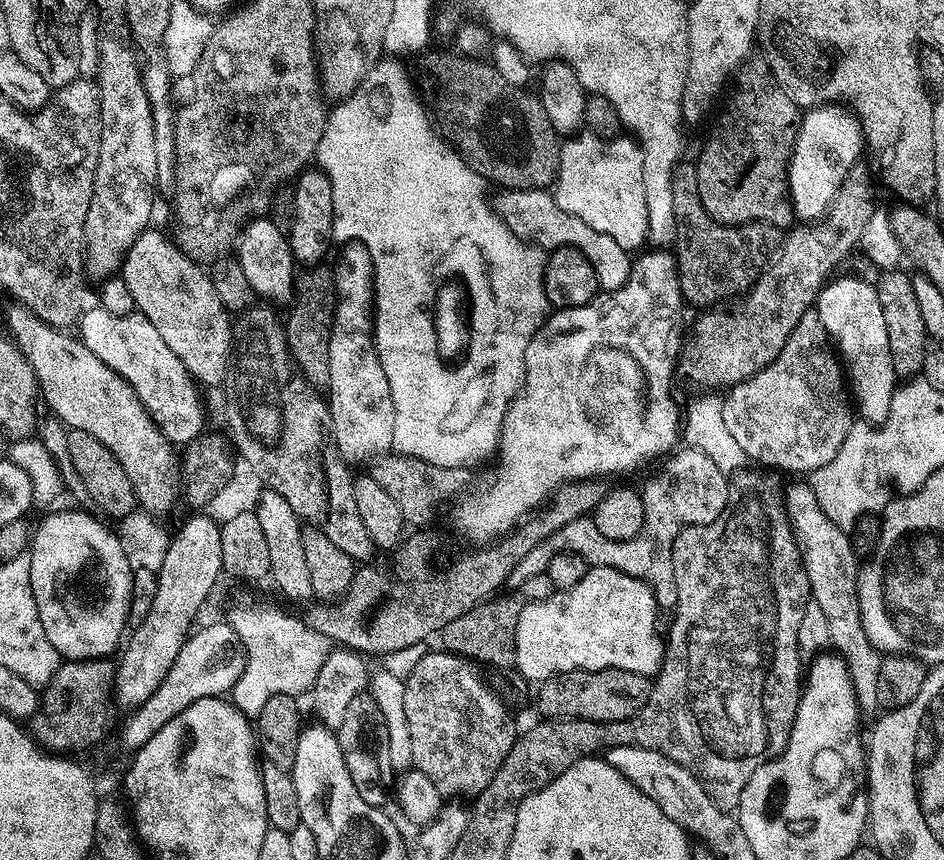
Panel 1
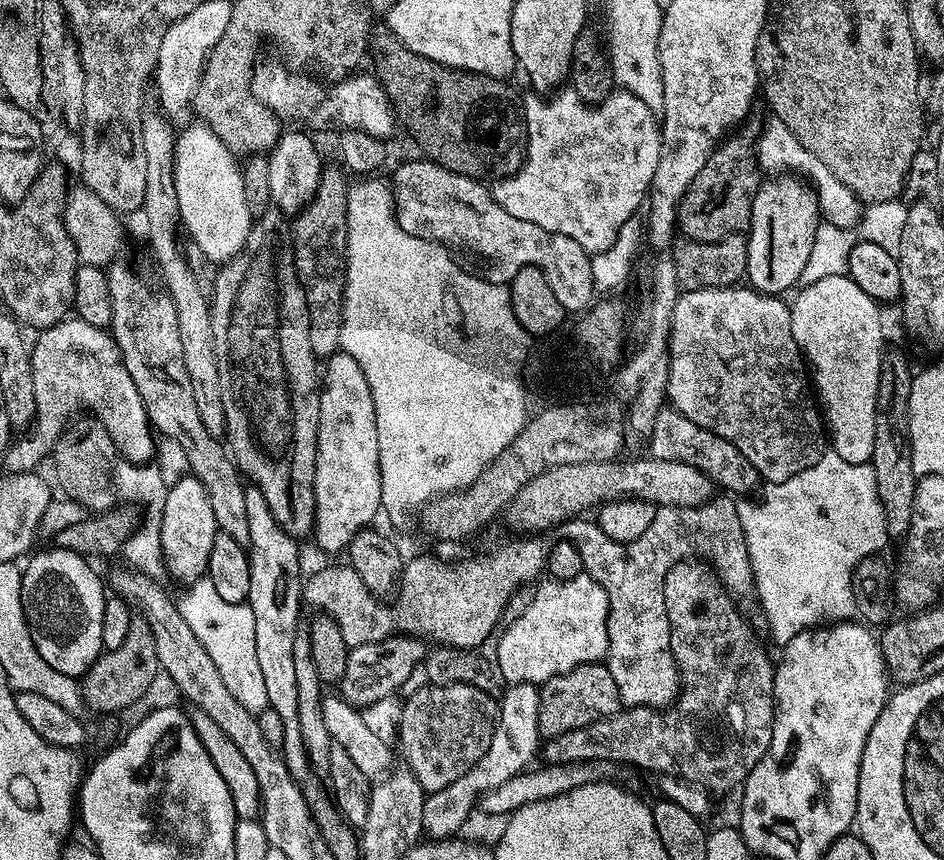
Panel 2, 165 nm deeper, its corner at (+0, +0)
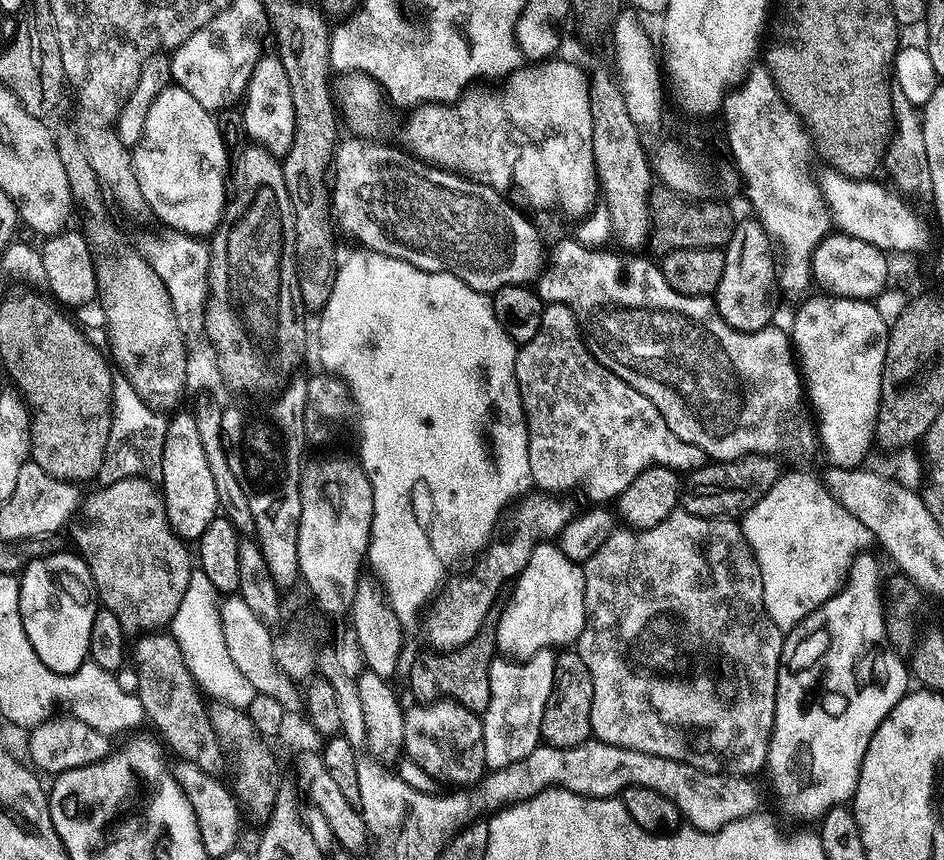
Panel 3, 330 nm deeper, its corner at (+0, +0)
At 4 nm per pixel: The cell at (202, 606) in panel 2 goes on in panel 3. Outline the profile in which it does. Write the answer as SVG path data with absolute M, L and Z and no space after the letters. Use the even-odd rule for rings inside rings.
M194 570L190 574L186 594L182 594L182 606L178 606L178 614L174 614L172 619L170 635L178 642L190 674L205 695L212 694L212 698L221 704L247 710L250 702L254 702L257 691L250 684L250 679L244 677L234 664L234 659L230 658L223 637L220 610L221 601L218 599L216 587L212 585L210 578L206 578L204 572Z

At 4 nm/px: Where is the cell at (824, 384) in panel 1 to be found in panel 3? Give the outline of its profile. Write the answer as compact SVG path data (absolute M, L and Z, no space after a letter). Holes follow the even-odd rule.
M576 238L560 240L553 248L551 245L550 261L538 281L540 298L545 302L565 304L573 311L580 322L587 346L594 357L614 374L618 374L624 382L634 386L634 390L638 390L638 394L650 398L650 402L654 402L654 406L658 406L658 414L662 414L662 418L666 418L666 426L670 426L670 430L674 430L674 434L678 434L678 438L682 438L682 442L690 442L690 446L698 446L698 450L702 450L705 457L711 458L713 461L735 462L746 456L780 458L783 452L788 452L788 440L796 440L796 436L800 436L800 432L808 432L808 428L796 428L796 424L800 424L800 420L804 420L804 412L809 408L800 408L800 404L796 404L796 400L806 398L806 388L802 383L802 373L794 355L789 333L773 326L763 326L756 332L740 332L723 320L712 296L687 296L673 290L666 282L659 263L651 264L648 260L634 260L630 264L624 264L622 257L615 256L612 252L599 252L600 250L596 246L585 246Z

